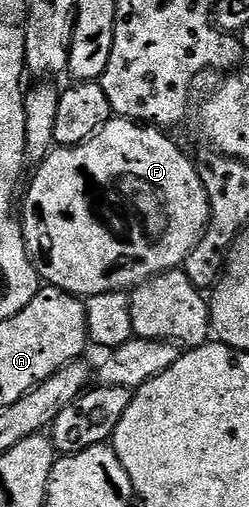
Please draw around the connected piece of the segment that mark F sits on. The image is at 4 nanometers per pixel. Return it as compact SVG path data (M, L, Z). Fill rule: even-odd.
M112 118L92 139L77 144L74 148L55 147L42 159L42 163L33 169L34 177L30 180L30 189L27 192L25 189L24 199L20 204L20 223L30 260L34 263L39 277L47 285L79 298L89 298L109 292L129 293L146 280L152 280L155 276L164 276L185 265L188 254L192 254L192 250L200 242L206 227L210 224L210 195L204 190L195 161L190 161L166 136L169 135L165 131L141 122Z

